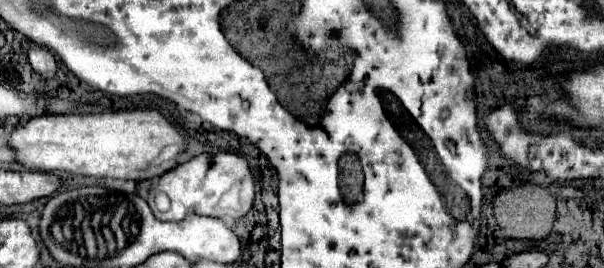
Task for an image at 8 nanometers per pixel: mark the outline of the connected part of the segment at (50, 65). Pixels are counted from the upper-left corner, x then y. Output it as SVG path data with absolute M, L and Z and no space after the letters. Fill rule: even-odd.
M40 46L32 48L32 50L28 52L28 60L30 60L32 68L34 68L40 76L44 76L44 78L54 78L56 72L58 72L56 60L54 60L54 56L52 56L46 48L40 48Z

